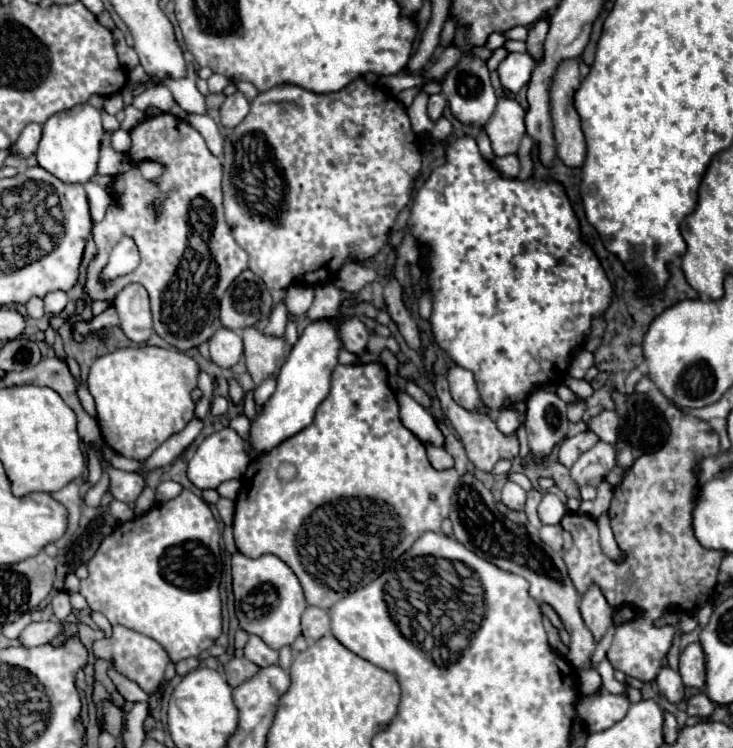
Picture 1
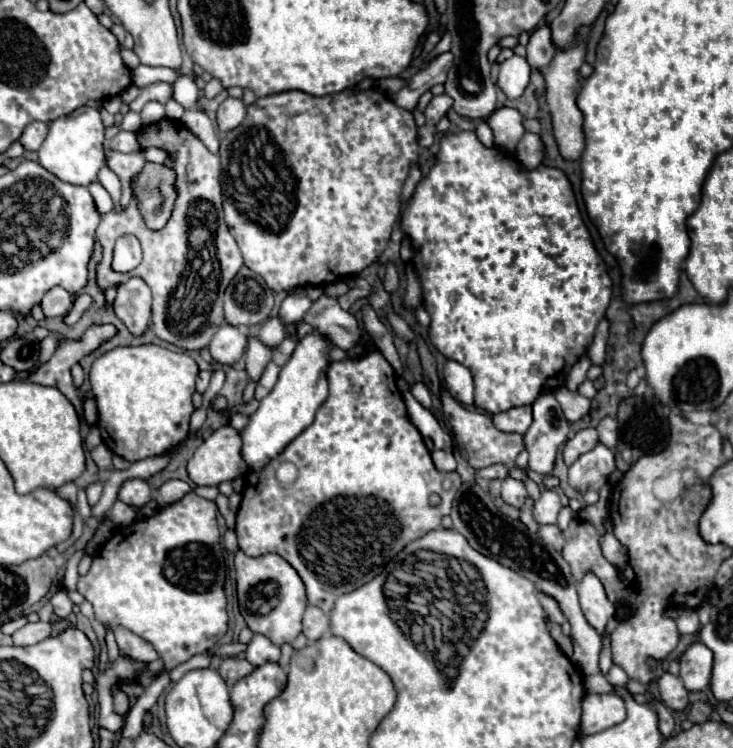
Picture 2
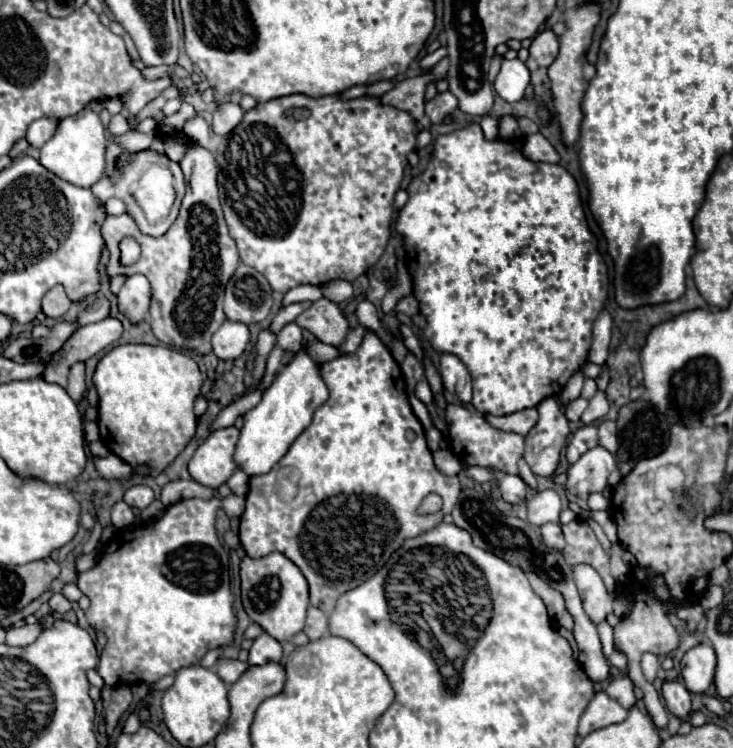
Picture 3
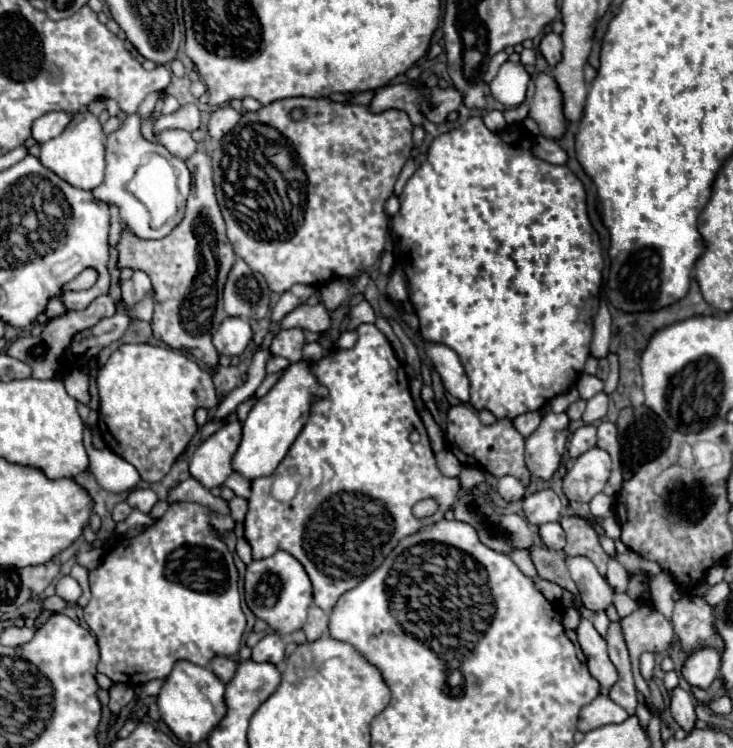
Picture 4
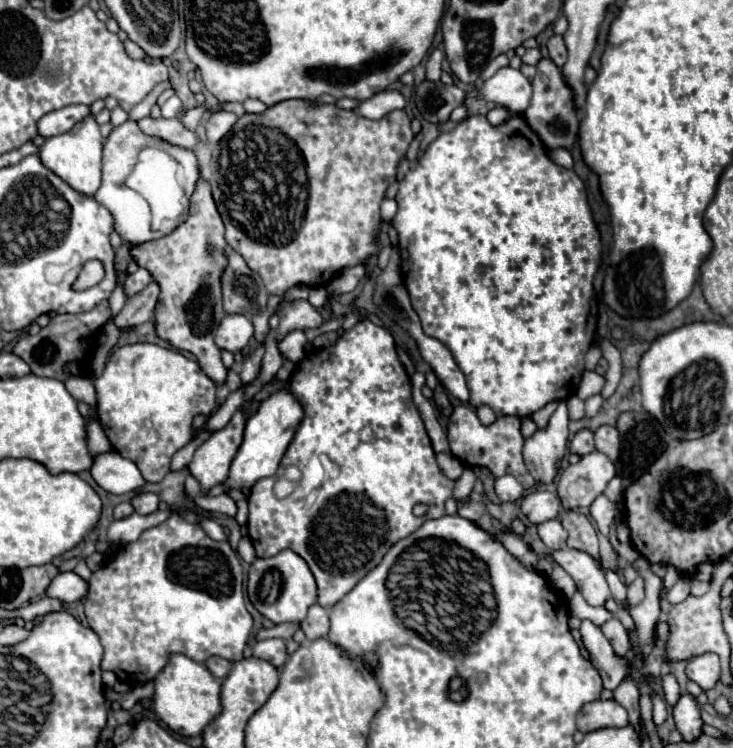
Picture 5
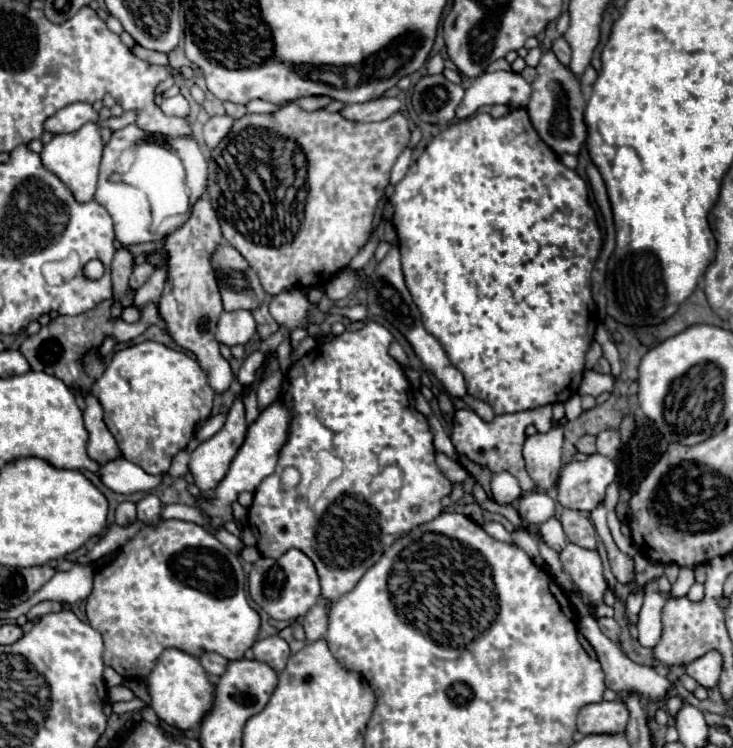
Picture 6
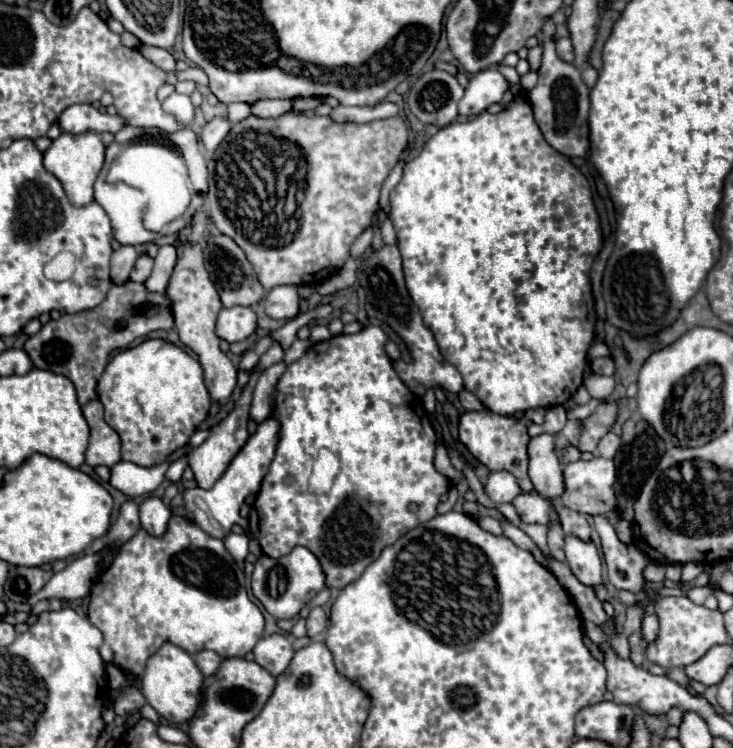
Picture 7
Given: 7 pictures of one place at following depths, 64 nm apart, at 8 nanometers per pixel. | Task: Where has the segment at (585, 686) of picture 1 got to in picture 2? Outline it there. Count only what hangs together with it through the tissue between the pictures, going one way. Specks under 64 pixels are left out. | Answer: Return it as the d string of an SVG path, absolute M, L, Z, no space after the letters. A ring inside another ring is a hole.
M594 674L594 676L586 676L584 678L584 686L586 686L586 692L592 692L592 694L612 694L614 692L614 686L606 682L606 678L602 674Z

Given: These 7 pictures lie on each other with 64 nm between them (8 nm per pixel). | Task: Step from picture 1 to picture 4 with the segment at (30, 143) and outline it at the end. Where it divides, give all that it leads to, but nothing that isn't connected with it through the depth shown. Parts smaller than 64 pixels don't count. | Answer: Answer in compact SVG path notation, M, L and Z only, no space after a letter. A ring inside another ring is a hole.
M48 112L34 122L32 136L40 144L44 144L50 138L56 138L60 132L64 132L64 128L72 122L74 116L76 116L76 112Z

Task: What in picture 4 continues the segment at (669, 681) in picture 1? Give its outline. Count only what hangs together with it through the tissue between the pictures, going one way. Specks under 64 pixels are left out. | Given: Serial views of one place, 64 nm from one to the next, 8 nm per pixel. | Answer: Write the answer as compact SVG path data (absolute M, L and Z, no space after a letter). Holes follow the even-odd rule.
M676 688L670 694L670 712L682 730L686 732L694 730L696 712L694 712L694 696L690 692Z

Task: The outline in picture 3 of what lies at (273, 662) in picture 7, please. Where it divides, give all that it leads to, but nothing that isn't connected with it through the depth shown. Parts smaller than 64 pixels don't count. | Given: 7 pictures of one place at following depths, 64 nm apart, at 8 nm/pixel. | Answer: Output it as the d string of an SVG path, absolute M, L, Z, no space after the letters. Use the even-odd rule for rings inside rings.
M266 632L260 634L252 648L250 648L250 658L248 664L266 664L266 662L280 662L282 660L282 644L268 636Z

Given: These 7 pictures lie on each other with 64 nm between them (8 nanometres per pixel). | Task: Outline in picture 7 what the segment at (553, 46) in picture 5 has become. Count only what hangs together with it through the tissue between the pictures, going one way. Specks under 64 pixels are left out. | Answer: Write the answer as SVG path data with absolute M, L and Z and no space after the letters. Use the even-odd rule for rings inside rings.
M558 38L556 40L556 54L564 60L564 62L574 62L574 46L570 38Z

